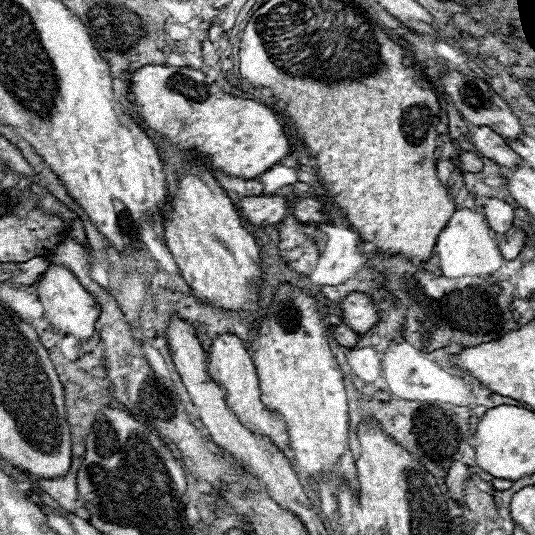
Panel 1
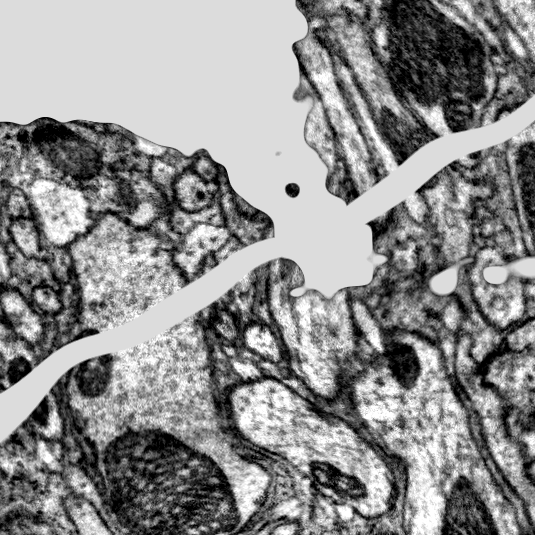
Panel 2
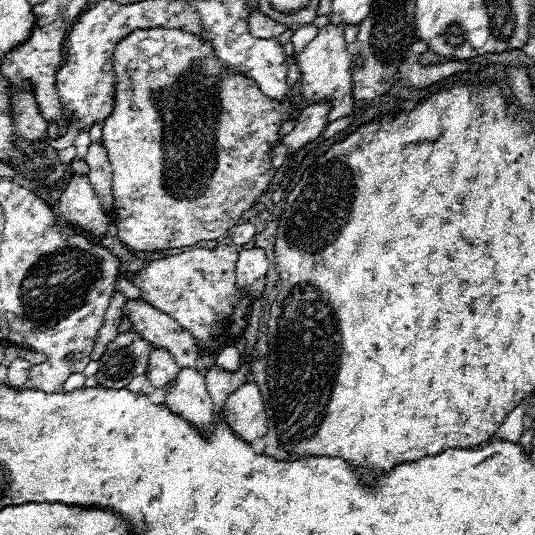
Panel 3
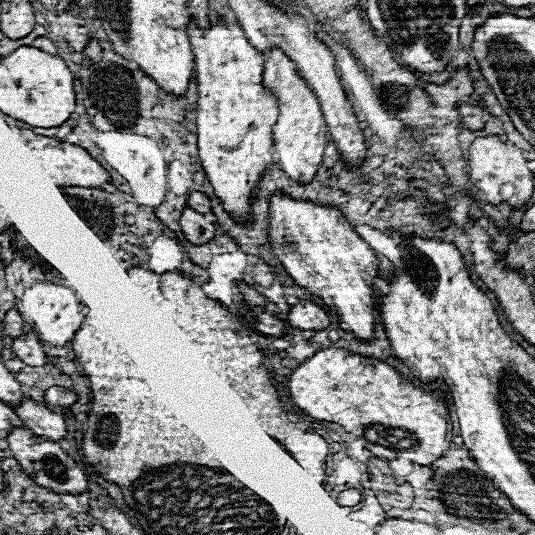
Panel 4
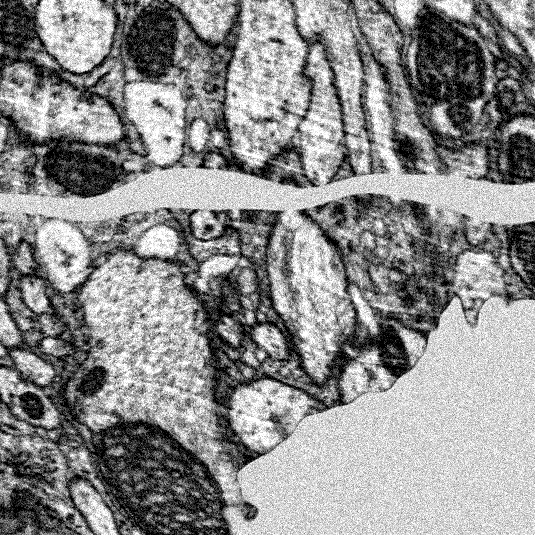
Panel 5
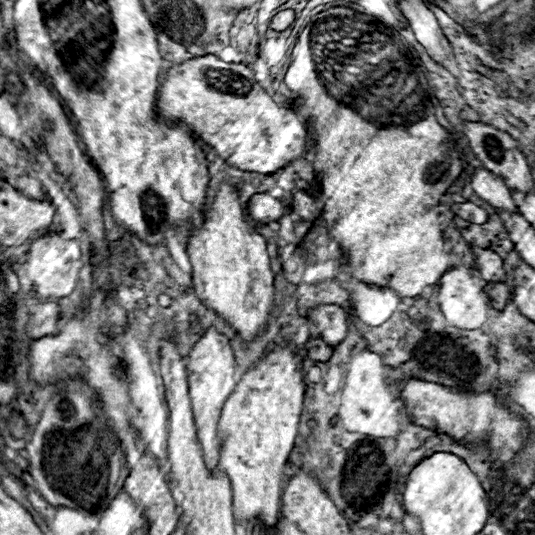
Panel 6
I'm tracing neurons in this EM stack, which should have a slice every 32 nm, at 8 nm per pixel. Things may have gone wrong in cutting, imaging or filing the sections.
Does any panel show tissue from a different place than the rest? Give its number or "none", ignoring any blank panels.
3

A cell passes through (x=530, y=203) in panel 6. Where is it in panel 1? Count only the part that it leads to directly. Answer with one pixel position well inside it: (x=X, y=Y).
(x=531, y=150)

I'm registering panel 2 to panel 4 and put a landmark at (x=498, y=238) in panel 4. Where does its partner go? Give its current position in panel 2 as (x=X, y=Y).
(x=484, y=347)

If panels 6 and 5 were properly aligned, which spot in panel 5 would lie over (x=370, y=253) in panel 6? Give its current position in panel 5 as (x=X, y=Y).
(x=163, y=285)

